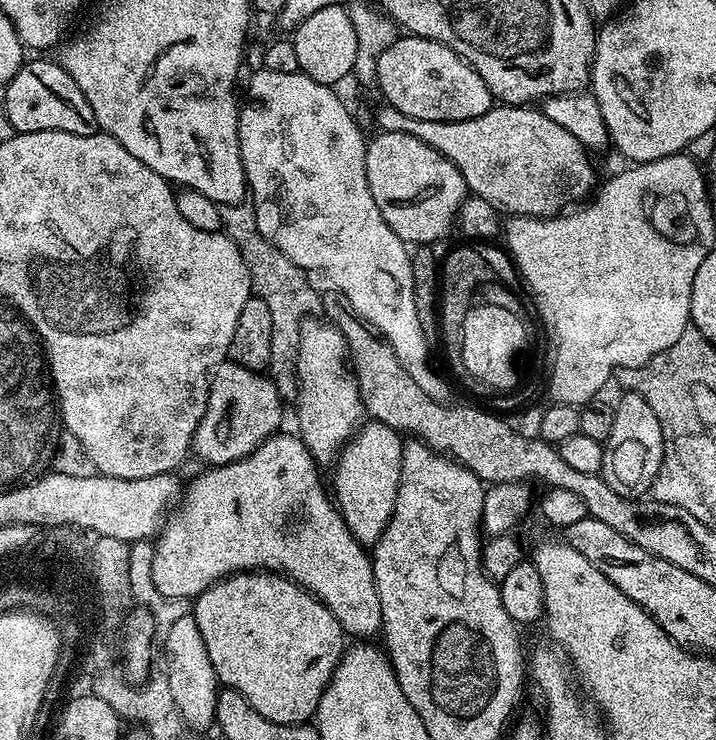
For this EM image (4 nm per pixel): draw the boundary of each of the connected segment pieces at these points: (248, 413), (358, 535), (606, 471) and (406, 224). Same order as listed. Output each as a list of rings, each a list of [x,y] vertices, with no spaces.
[[[225,358],[212,373],[208,382],[208,405],[206,414],[202,414],[202,422],[198,422],[198,430],[194,430],[191,455],[197,456],[208,466],[229,464],[235,460],[246,458],[258,446],[262,446],[272,436],[281,431],[280,423],[284,420],[285,401],[276,388],[275,379],[269,378],[264,372],[255,372],[246,366],[236,364],[233,360]]]
[[[372,420],[365,423],[341,447],[334,461],[336,473],[332,476],[332,484],[330,480],[334,503],[340,509],[340,517],[359,544],[375,545],[376,539],[390,522],[392,513],[396,511],[404,445],[401,433],[382,422]]]
[[[625,391],[623,395],[614,404],[614,430],[610,430],[610,438],[603,441],[604,457],[600,475],[604,477],[606,486],[614,490],[614,494],[634,500],[649,495],[664,461],[664,439],[658,414],[650,410],[650,402],[646,402],[646,398],[637,392]]]
[[[381,131],[377,135],[366,144],[366,182],[370,186],[370,194],[374,194],[374,202],[378,202],[382,218],[386,218],[386,226],[390,226],[390,230],[394,230],[394,234],[409,246],[435,245],[435,240],[442,239],[451,228],[453,231],[458,210],[470,192],[467,183],[454,162],[426,142],[406,133]]]

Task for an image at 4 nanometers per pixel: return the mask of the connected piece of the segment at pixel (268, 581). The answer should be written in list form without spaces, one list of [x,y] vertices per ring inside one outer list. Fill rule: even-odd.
[[[257,570],[255,572],[237,572],[234,576],[225,576],[217,584],[212,584],[206,589],[201,596],[195,597],[194,605],[196,608],[191,609],[192,616],[197,620],[199,633],[206,644],[206,651],[210,656],[214,674],[217,675],[219,683],[226,688],[238,690],[262,714],[262,718],[270,718],[270,722],[282,722],[283,724],[302,724],[311,721],[316,715],[316,707],[322,698],[322,694],[328,689],[328,684],[332,680],[334,670],[338,666],[341,656],[346,651],[346,633],[344,628],[338,622],[338,618],[330,609],[319,600],[317,596],[306,591],[300,584],[295,584],[287,576],[281,576],[279,572],[266,572]]]

